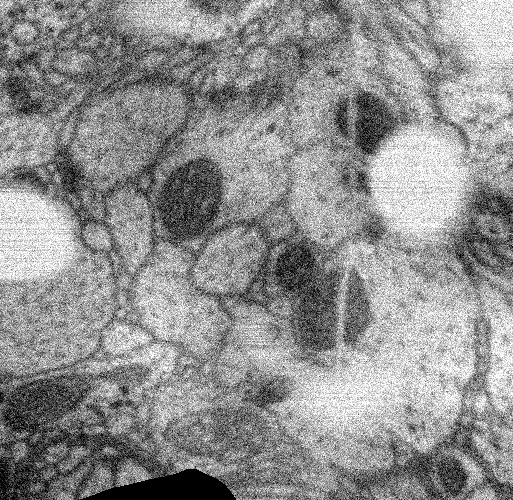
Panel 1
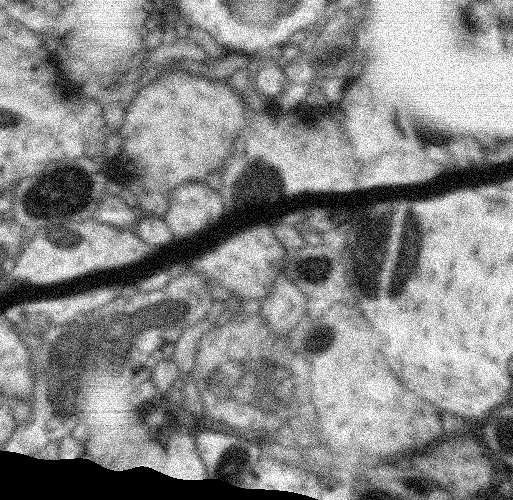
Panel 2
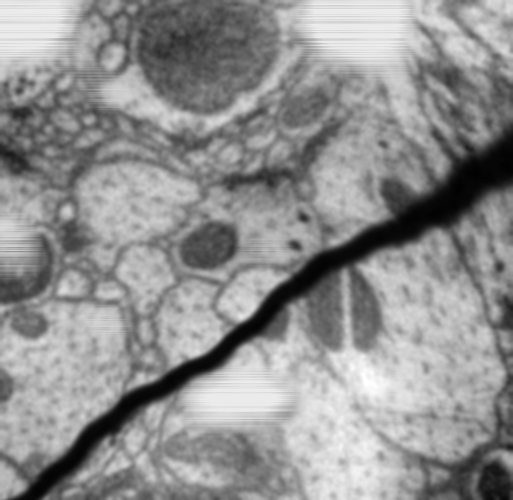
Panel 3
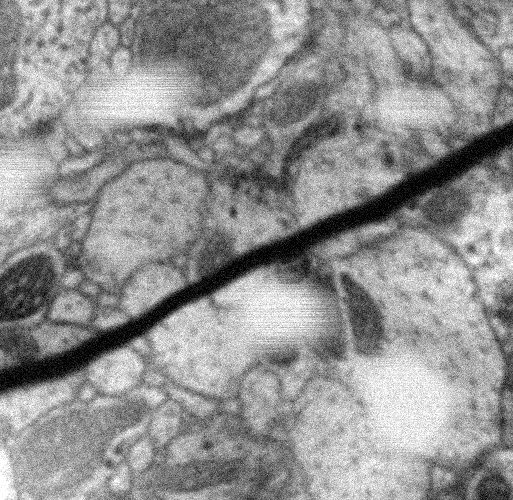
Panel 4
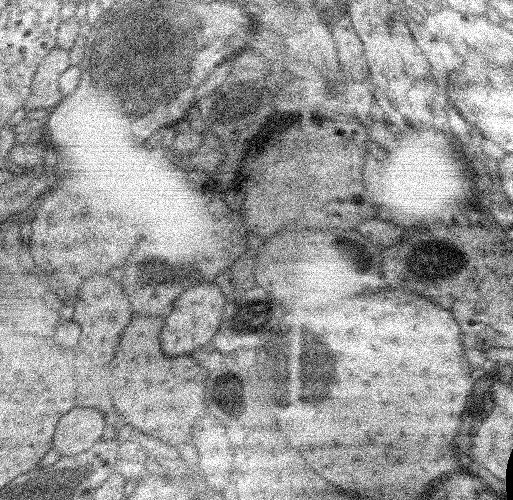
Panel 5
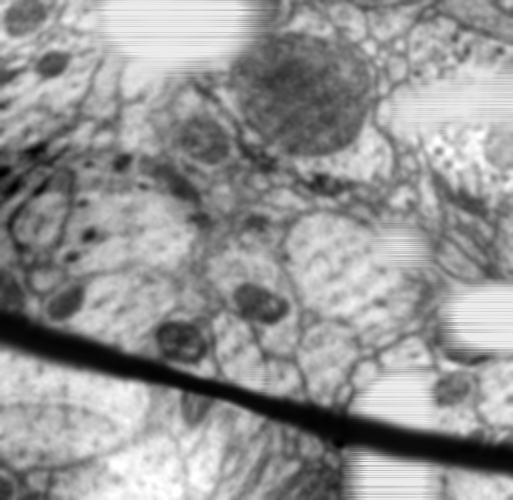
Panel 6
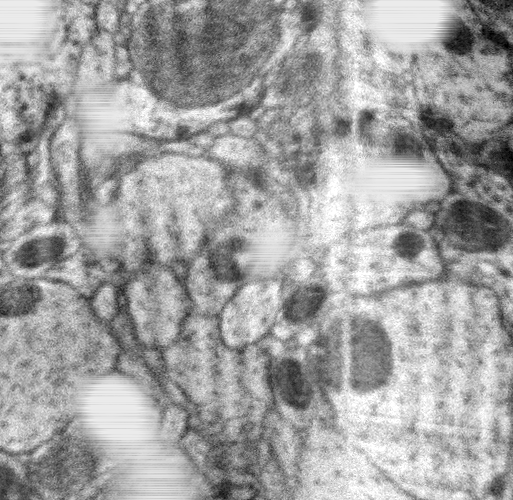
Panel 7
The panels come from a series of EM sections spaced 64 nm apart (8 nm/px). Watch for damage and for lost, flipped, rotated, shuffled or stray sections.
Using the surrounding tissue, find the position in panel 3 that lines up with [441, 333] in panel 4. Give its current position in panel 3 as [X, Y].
[445, 342]

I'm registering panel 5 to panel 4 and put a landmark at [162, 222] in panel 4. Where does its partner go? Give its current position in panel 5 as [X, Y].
[90, 232]

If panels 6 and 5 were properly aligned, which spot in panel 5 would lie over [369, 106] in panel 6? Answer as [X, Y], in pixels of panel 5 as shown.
[88, 75]

